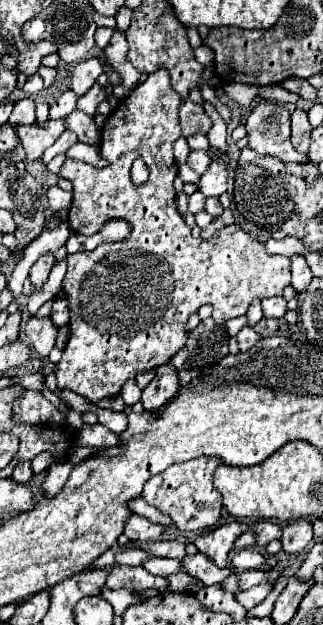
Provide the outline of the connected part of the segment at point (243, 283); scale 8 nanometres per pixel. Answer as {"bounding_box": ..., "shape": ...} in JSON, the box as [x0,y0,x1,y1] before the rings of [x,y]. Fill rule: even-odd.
{"bounding_box":[56,69,290,403],"shape":[[[156,69],[148,75],[146,83],[136,85],[132,95],[122,99],[102,129],[100,155],[108,159],[110,165],[96,169],[88,163],[66,159],[58,173],[74,185],[74,201],[68,223],[76,233],[94,235],[112,219],[124,219],[132,227],[132,233],[124,241],[104,241],[94,251],[68,255],[68,273],[62,285],[72,321],[70,341],[60,363],[56,365],[56,381],[94,403],[106,397],[116,397],[122,385],[128,379],[134,379],[136,373],[152,371],[178,353],[188,337],[184,331],[188,317],[204,303],[214,307],[212,317],[218,325],[222,325],[228,319],[244,315],[256,297],[266,299],[272,295],[282,295],[284,287],[290,285],[290,259],[268,253],[264,243],[250,239],[250,235],[236,225],[218,229],[206,241],[192,237],[190,227],[176,209],[176,191],[172,185],[178,175],[172,145],[182,135],[178,107],[180,97],[170,85],[170,75],[166,69]],[[138,157],[142,157],[150,169],[150,177],[142,185],[134,185],[130,179],[130,167]]]}

